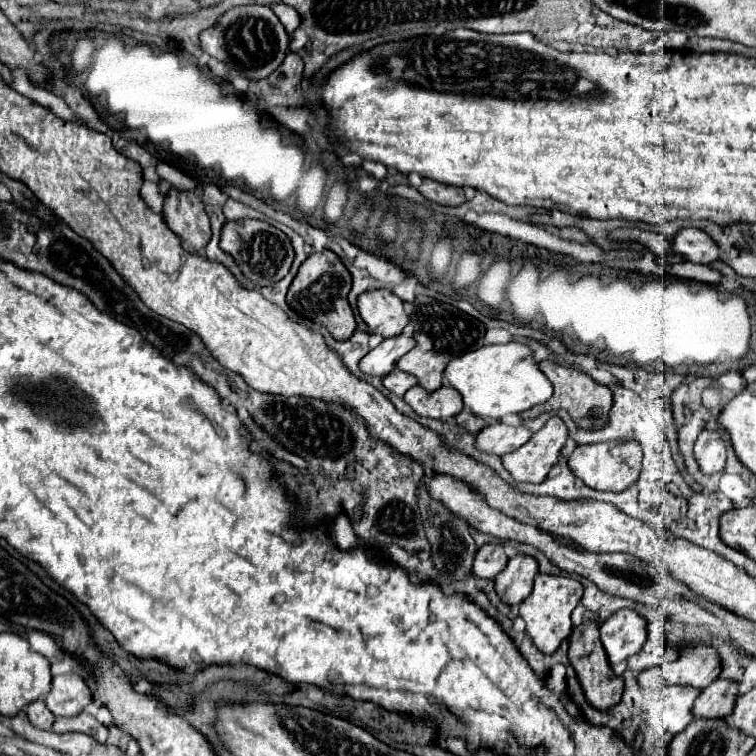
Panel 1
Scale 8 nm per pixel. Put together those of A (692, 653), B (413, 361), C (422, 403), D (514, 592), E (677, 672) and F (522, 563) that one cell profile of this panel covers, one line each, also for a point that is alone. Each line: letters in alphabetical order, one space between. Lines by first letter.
A E
B
C
D F

